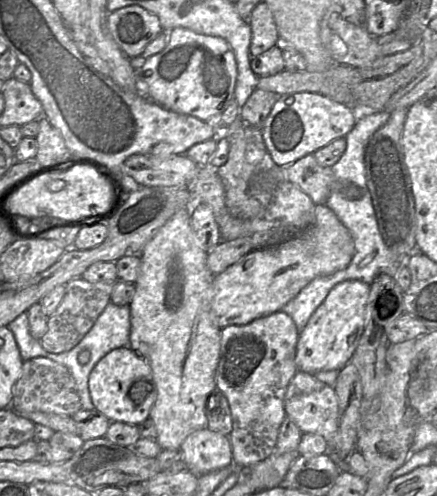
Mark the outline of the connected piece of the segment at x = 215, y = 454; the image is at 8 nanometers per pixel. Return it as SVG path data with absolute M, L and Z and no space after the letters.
M207 426L190 433L182 442L180 453L186 469L197 476L233 463L229 437Z

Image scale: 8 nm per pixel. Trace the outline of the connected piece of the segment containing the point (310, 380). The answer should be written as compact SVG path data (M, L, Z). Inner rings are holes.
M297 370L286 388L283 403L285 415L302 433L320 435L325 439L329 451L336 450L339 425L338 401L334 387L317 380L313 374Z

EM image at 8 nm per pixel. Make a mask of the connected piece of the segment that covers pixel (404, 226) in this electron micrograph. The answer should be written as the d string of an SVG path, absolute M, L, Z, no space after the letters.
M395 109L389 113L386 123L373 133L364 149L366 187L377 226L385 245L399 255L410 255L417 250L414 201L401 147L405 116L406 109Z

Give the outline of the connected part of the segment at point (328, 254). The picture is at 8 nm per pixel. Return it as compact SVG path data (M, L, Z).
M326 204L315 205L315 219L310 227L275 246L253 249L214 276L213 321L222 329L277 312L314 278L344 269L353 254L354 243L348 229Z

